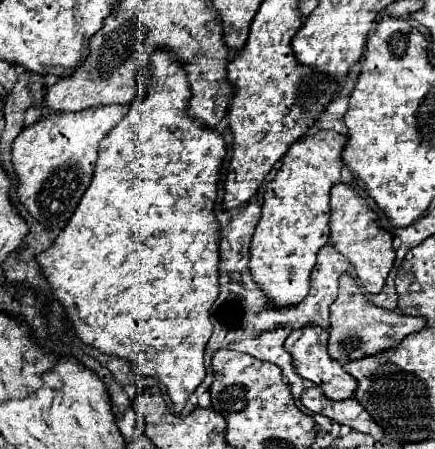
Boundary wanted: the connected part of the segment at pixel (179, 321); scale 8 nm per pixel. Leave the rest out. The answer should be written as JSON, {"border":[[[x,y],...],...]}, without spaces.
{"border":[[[156,51],[150,57],[152,63],[152,79],[148,85],[148,91],[142,101],[134,103],[128,111],[128,115],[102,139],[98,149],[98,161],[94,169],[94,177],[90,183],[90,189],[84,193],[76,213],[68,221],[68,225],[60,231],[54,245],[38,255],[40,269],[44,271],[48,283],[54,289],[56,299],[66,307],[68,319],[72,323],[72,333],[80,337],[84,343],[100,349],[102,353],[122,357],[126,361],[132,361],[138,373],[156,377],[162,381],[168,389],[168,395],[174,403],[174,409],[180,413],[186,399],[196,391],[196,387],[204,381],[204,347],[212,335],[212,323],[208,319],[208,311],[212,303],[216,301],[220,287],[218,287],[218,263],[220,263],[220,223],[214,215],[214,203],[218,197],[218,179],[220,179],[220,167],[226,157],[226,143],[220,133],[214,129],[200,125],[188,115],[188,101],[190,101],[190,85],[186,71],[182,63],[172,55],[170,51]]]}

